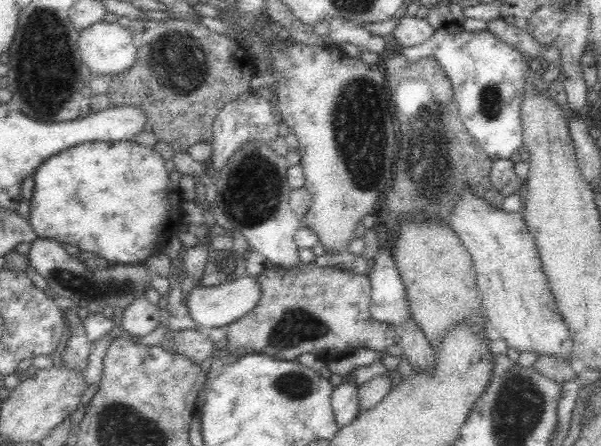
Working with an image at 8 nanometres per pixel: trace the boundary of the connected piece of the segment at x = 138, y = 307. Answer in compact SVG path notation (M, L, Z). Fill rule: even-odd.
M146 297L135 299L120 313L121 325L131 337L145 337L160 325L159 308L149 303Z

